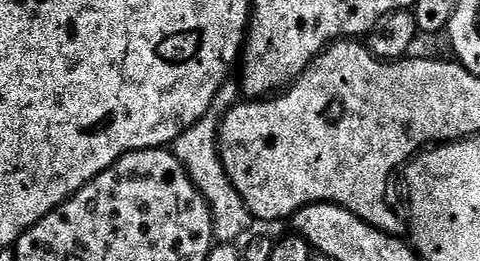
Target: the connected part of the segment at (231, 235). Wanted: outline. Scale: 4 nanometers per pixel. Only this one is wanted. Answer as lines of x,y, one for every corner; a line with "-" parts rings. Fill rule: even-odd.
234,81
224,83
222,89
217,93
213,105
208,109
207,115
201,117
201,121
197,121
189,129
185,129
185,133
176,137
173,144
176,157
181,161
181,165
185,165
191,179
205,197
205,201
211,206
211,216
215,222
215,237
223,245
238,244
240,242
238,239
242,240
252,230
250,227
251,223
253,224
250,209
245,205
241,193
237,193
230,176
225,173
223,156
219,150
221,120
236,103
240,102
240,99
240,84
234,83

